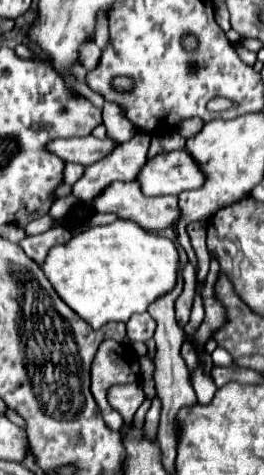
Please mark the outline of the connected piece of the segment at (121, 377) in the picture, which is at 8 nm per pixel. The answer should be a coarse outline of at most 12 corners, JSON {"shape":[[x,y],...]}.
{"shape":[[103,341],[91,365],[91,393],[107,427],[123,417],[107,389],[139,381],[129,345]]}

